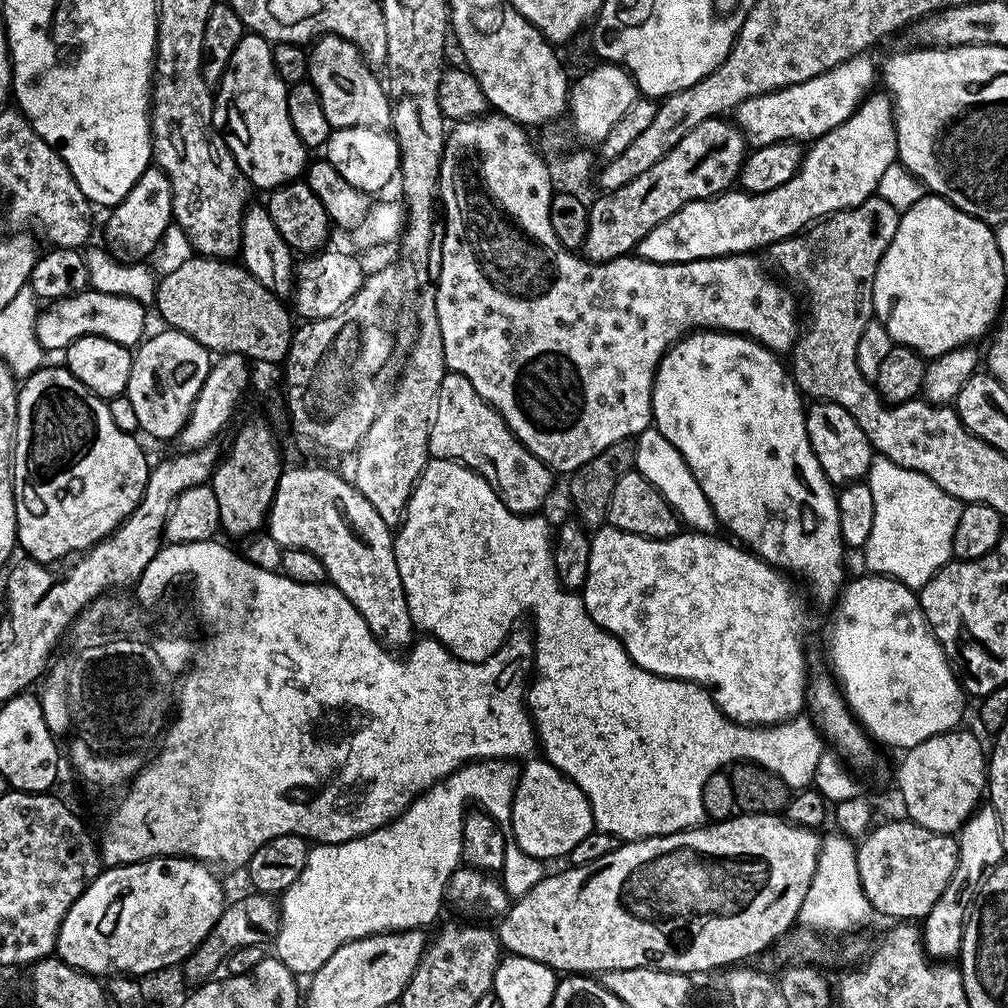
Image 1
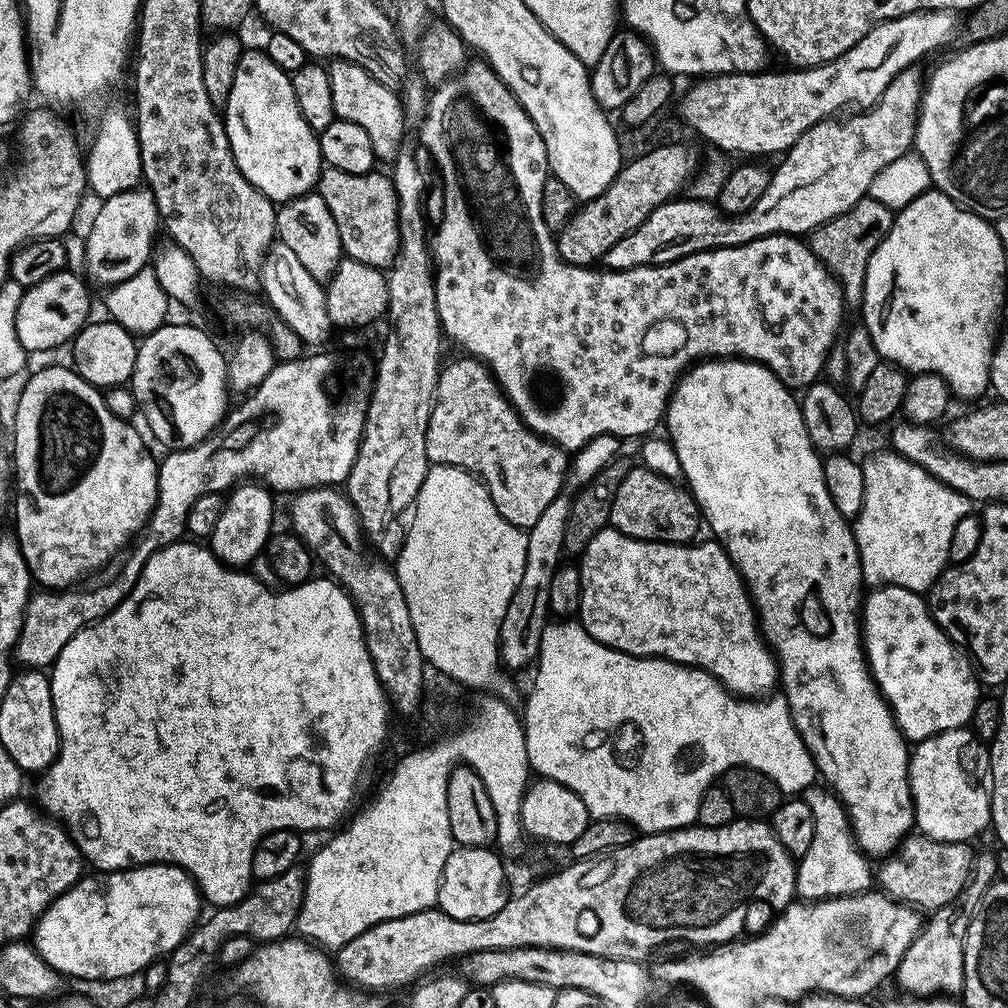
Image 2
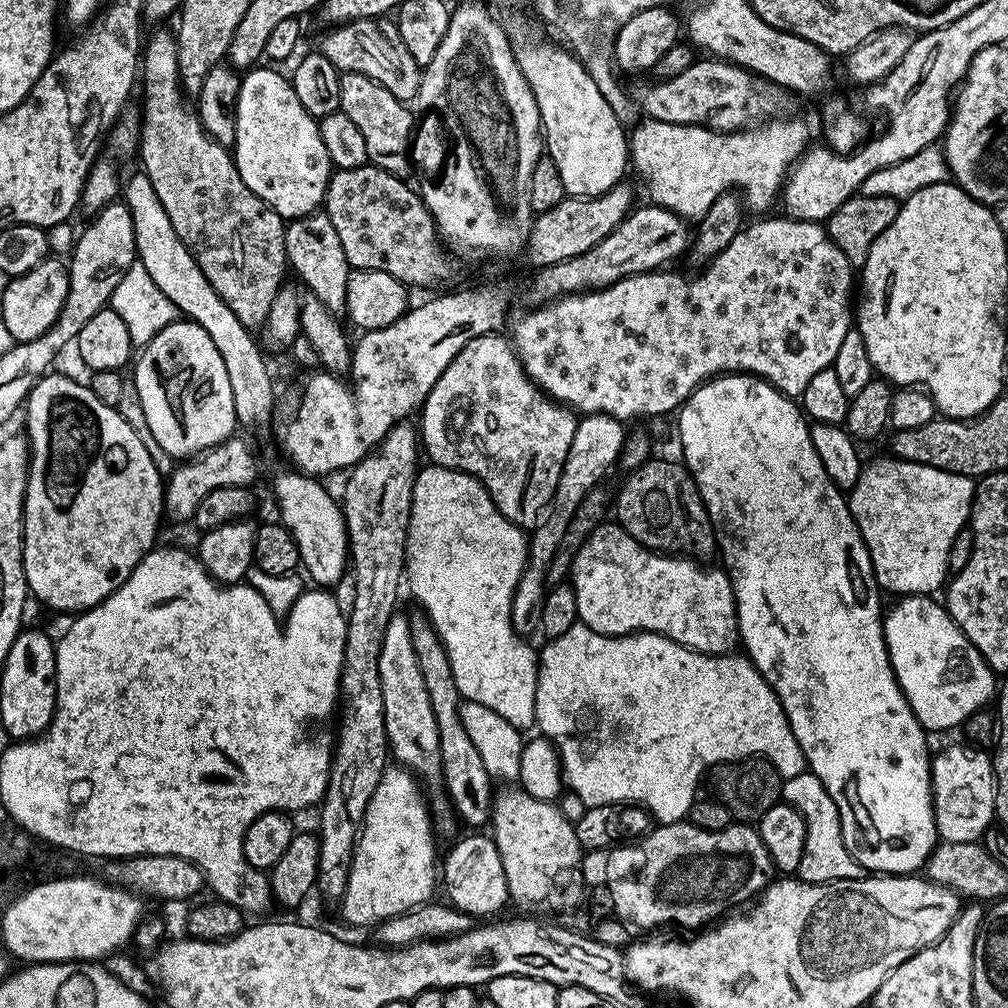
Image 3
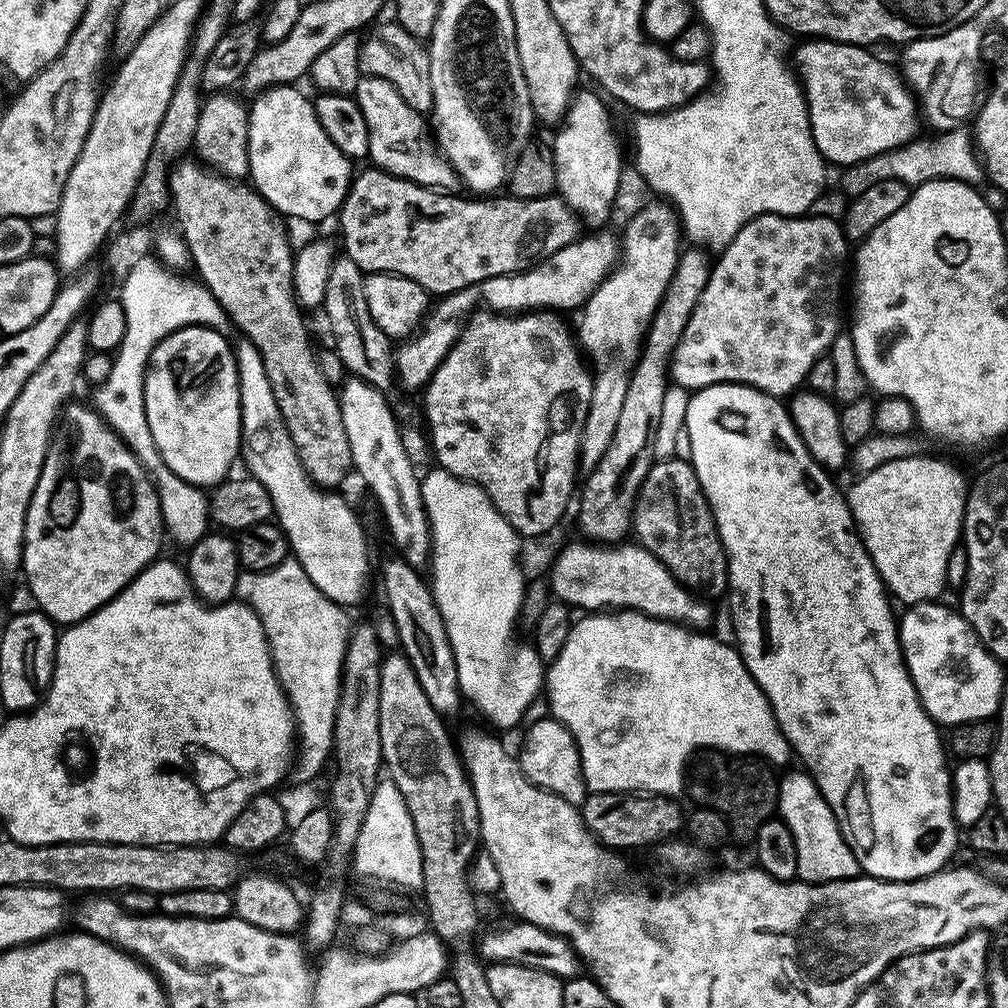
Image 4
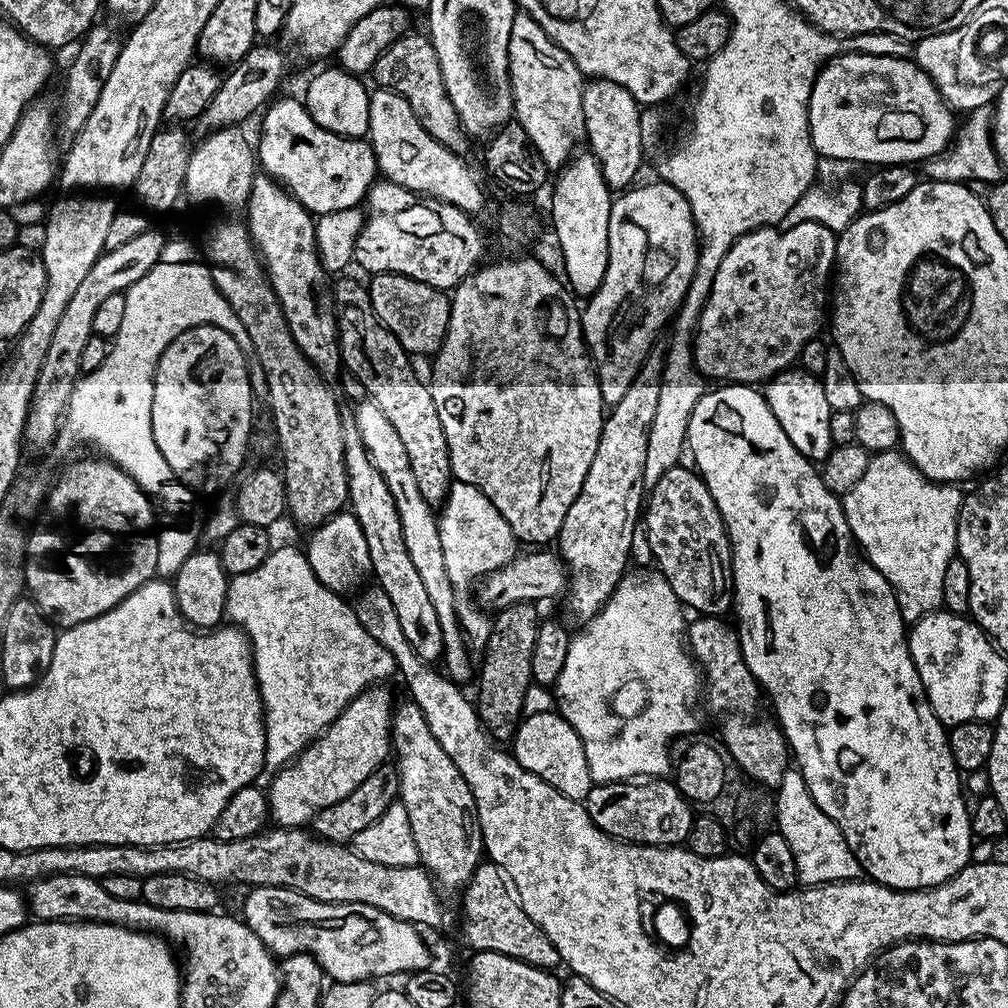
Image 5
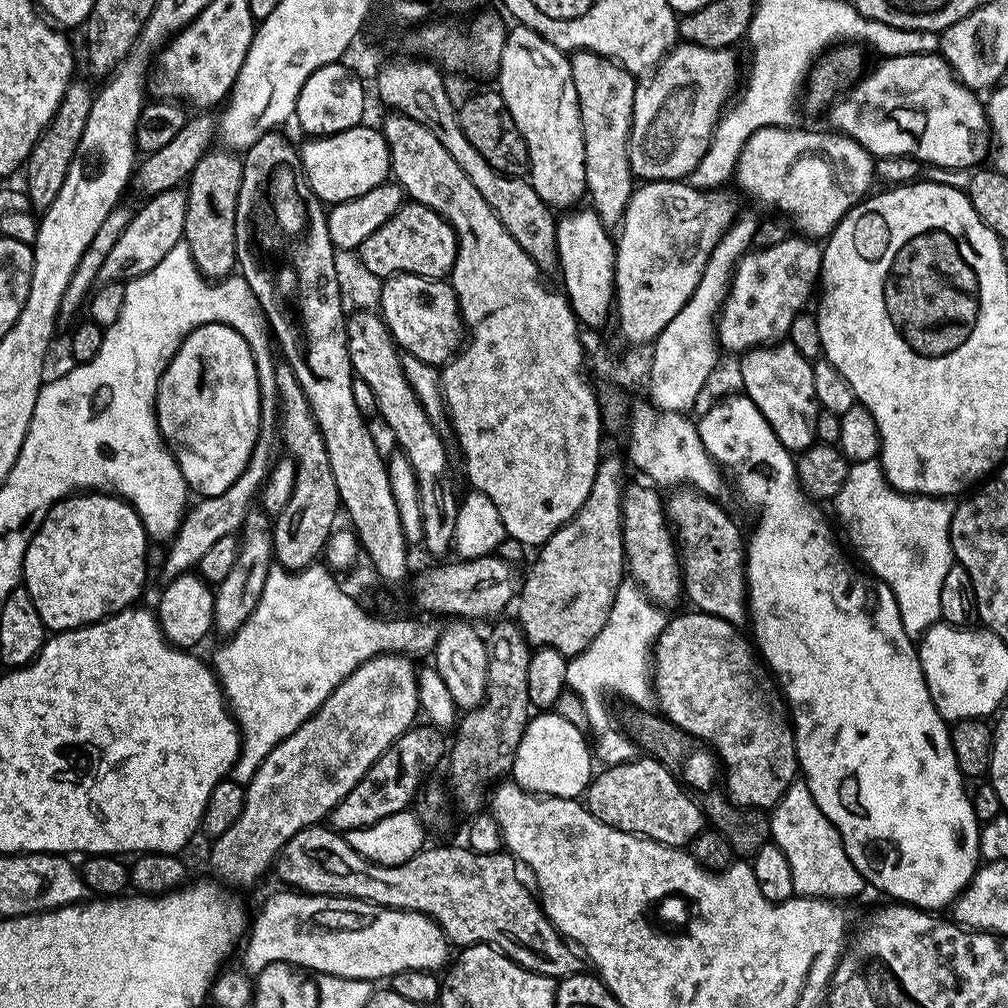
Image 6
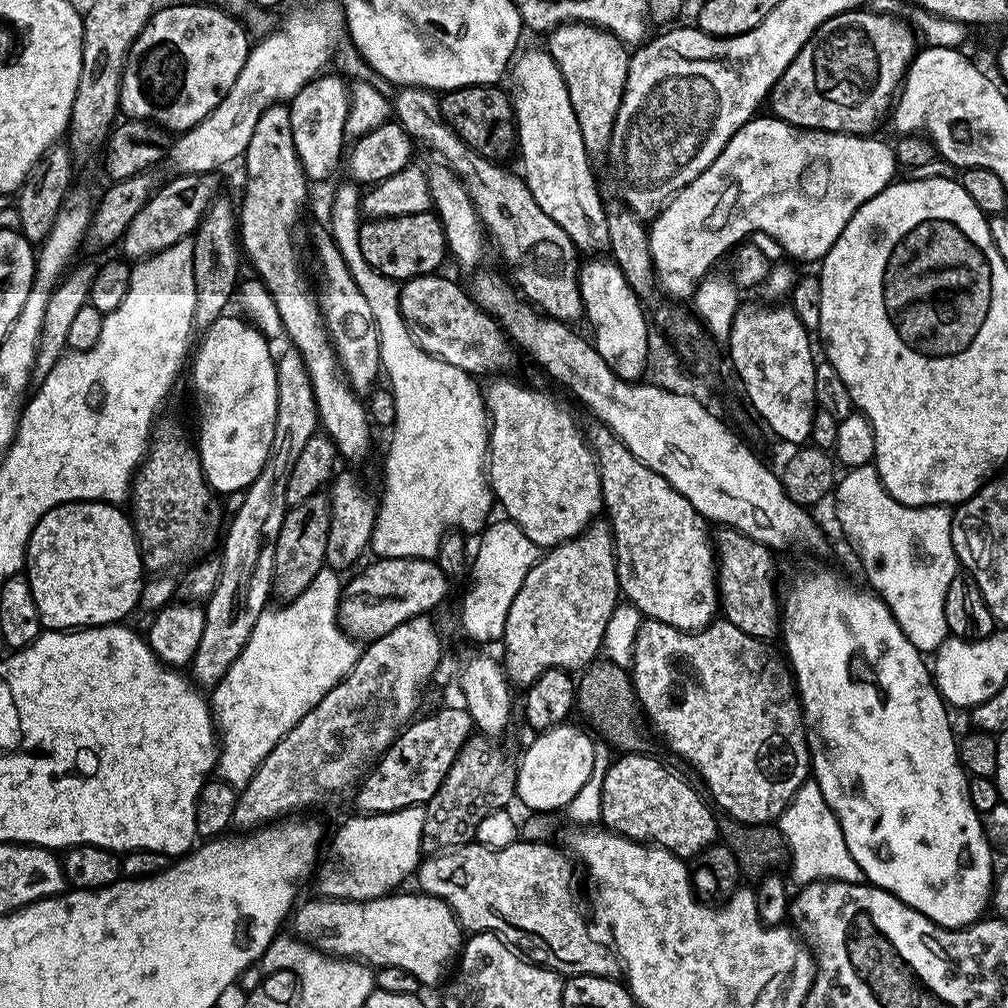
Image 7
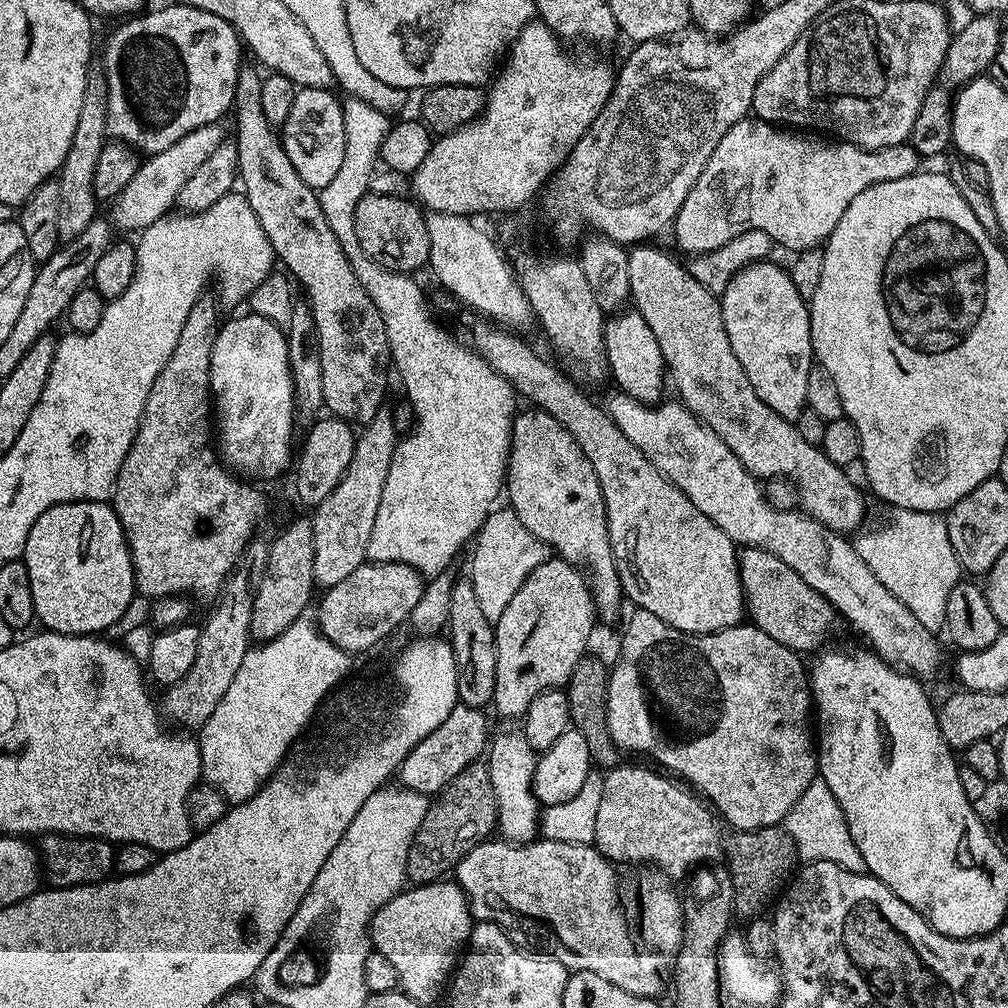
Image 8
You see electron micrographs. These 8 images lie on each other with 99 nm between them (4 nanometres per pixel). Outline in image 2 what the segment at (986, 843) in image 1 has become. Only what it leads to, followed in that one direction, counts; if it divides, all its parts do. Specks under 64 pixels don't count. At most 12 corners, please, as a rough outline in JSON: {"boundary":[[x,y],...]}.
{"boundary":[[977,851],[894,973],[913,996],[964,990],[964,943],[998,856]]}

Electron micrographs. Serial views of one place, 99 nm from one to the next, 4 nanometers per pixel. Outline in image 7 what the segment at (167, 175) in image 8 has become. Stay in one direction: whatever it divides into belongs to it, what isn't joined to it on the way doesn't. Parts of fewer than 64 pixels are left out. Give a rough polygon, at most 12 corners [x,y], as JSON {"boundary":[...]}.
{"boundary":[[336,2],[251,45],[220,105],[175,137],[176,172],[212,174],[248,149],[272,104],[327,69]]}

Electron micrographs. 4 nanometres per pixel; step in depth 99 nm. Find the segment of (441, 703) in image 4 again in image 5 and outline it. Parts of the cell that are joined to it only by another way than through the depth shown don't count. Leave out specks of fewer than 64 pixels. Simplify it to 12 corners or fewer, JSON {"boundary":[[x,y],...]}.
{"boundary":[[355,423],[344,425],[347,507],[371,575],[406,642],[427,664],[444,654],[394,494]]}

